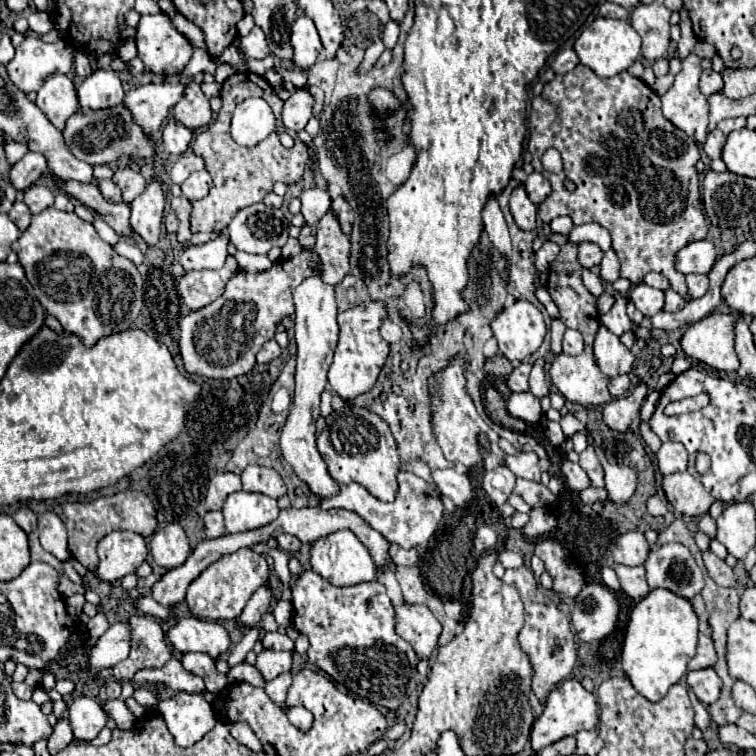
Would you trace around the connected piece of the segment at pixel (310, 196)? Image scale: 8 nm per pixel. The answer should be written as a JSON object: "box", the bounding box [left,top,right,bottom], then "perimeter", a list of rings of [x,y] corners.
{"box":[300,188,330,226],"perimeter":[[[320,188],[304,190],[300,200],[302,200],[302,216],[308,226],[316,226],[318,220],[330,210],[330,196],[326,190]]]}

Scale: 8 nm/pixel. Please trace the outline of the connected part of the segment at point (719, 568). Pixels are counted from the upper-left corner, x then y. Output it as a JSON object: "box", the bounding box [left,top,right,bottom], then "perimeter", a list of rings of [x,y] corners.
{"box":[702,550,736,586],"perimeter":[[[710,550],[702,554],[704,556],[704,564],[706,564],[706,570],[708,570],[708,576],[718,584],[718,586],[736,586],[736,580],[734,580],[734,574],[732,574],[732,568],[720,560],[716,554],[712,554]]]}

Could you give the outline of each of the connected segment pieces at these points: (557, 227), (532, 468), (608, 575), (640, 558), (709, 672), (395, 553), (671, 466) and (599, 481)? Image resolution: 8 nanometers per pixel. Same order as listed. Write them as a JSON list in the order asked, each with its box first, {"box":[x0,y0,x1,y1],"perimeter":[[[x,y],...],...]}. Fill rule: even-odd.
[{"box":[550,216,574,234],"perimeter":[[[558,216],[550,222],[550,228],[552,232],[558,232],[558,234],[570,234],[574,228],[574,222],[570,220],[570,216]]]},{"box":[504,452,540,482],"perimeter":[[[520,452],[516,454],[506,454],[504,462],[506,468],[510,468],[518,478],[526,478],[526,480],[536,480],[540,482],[540,466],[538,466],[538,454],[536,452]]]},{"box":[602,566,620,590],"perimeter":[[[604,566],[604,568],[602,568],[602,580],[604,580],[604,584],[606,584],[610,590],[618,590],[618,588],[620,588],[620,582],[618,582],[618,578],[616,578],[616,572],[614,572],[610,566]]]},{"box":[612,532,650,566],"perimeter":[[[626,532],[618,538],[612,554],[618,564],[640,566],[646,562],[648,552],[650,552],[650,548],[648,548],[648,542],[642,532]]]},{"box":[686,668,722,706],"perimeter":[[[704,668],[704,670],[692,670],[686,676],[686,682],[690,684],[690,688],[694,690],[694,694],[698,696],[698,700],[704,706],[710,706],[718,700],[720,696],[720,688],[722,688],[722,680],[718,678],[718,674],[714,672],[714,668]]]},{"box":[390,544,418,566],"perimeter":[[[396,544],[390,546],[390,558],[394,564],[398,566],[414,566],[418,562],[418,550],[412,548],[412,550],[404,550]]]},{"box":[655,442,688,474],"perimeter":[[[664,442],[655,455],[658,461],[658,470],[662,474],[686,472],[688,454],[686,454],[686,448],[682,444],[678,444],[678,442]]]},{"box":[578,448,604,488],"perimeter":[[[586,448],[586,450],[580,454],[578,464],[580,464],[580,466],[584,468],[584,472],[588,474],[592,488],[604,488],[604,470],[602,470],[602,464],[600,464],[600,460],[596,458],[596,454],[594,454],[592,448]]]}]

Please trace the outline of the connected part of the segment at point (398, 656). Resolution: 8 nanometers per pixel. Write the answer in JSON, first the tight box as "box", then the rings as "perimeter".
{"box":[292,570,418,710],"perimeter":[[[306,570],[292,584],[292,596],[292,622],[310,640],[310,662],[346,686],[350,694],[396,710],[416,690],[418,658],[410,644],[396,634],[394,606],[384,584],[370,580],[340,588]]]}

